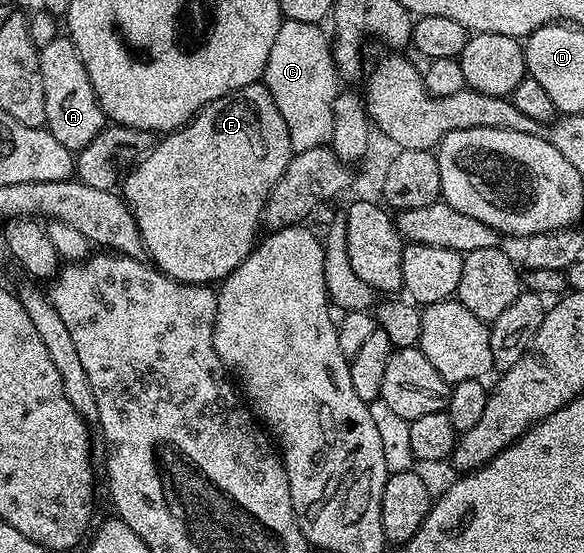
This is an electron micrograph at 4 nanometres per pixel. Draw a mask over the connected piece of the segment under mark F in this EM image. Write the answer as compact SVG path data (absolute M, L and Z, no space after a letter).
M261 82L248 84L240 88L239 91L232 92L230 96L224 96L215 102L211 102L207 107L201 109L193 119L187 121L182 128L177 129L176 132L162 135L153 147L128 169L129 177L125 180L125 192L123 191L123 199L129 205L129 209L133 211L133 216L137 220L148 259L152 261L157 271L184 284L213 286L222 280L226 280L257 247L259 243L257 228L259 232L263 224L265 203L275 186L275 182L279 182L279 178L283 178L283 170L287 170L289 160L294 154L291 138L288 137L288 126L275 104L275 99L264 83Z

